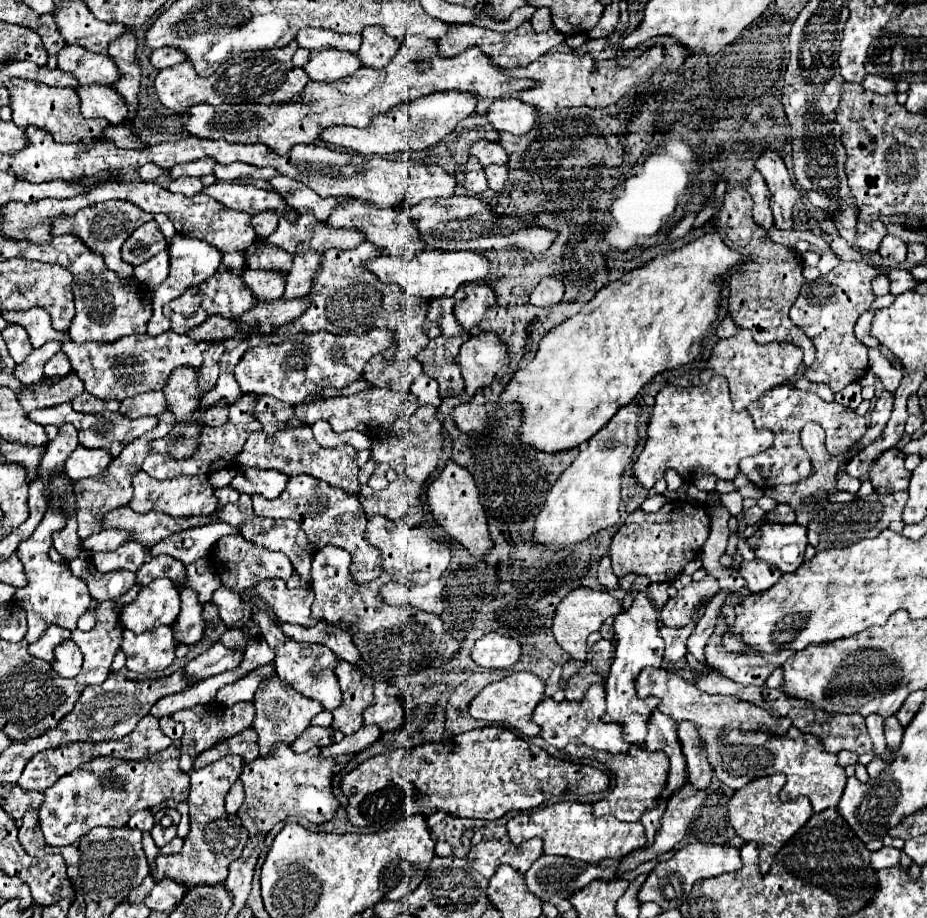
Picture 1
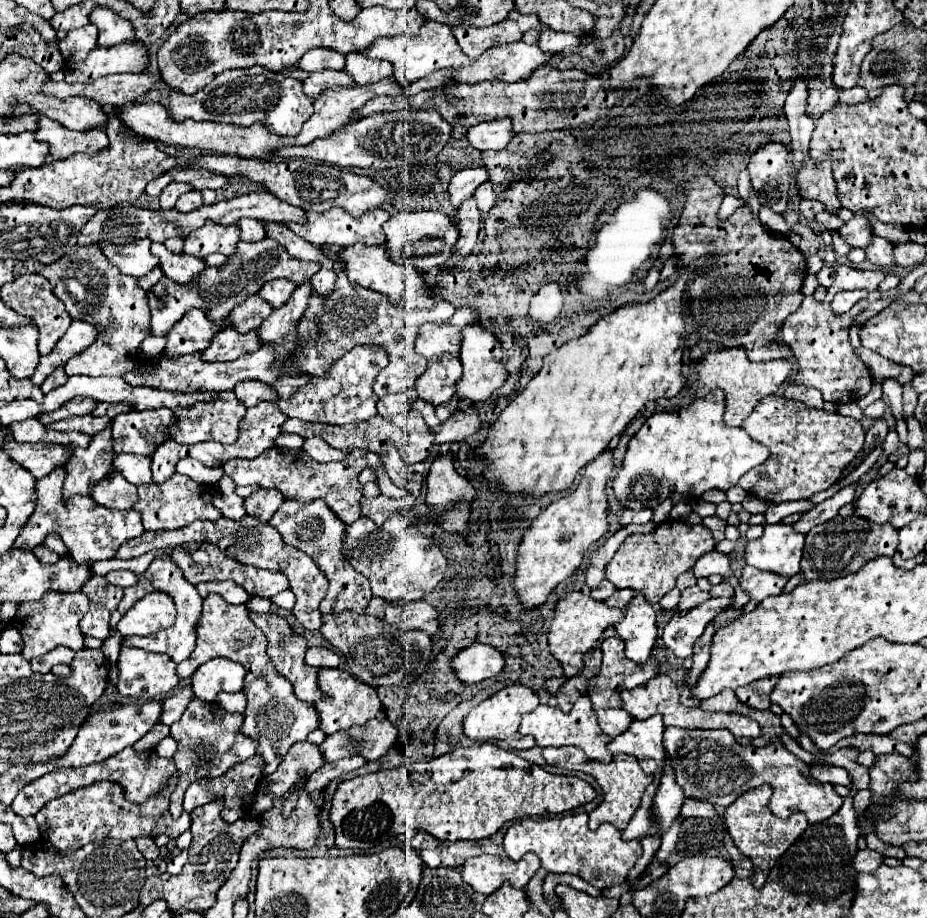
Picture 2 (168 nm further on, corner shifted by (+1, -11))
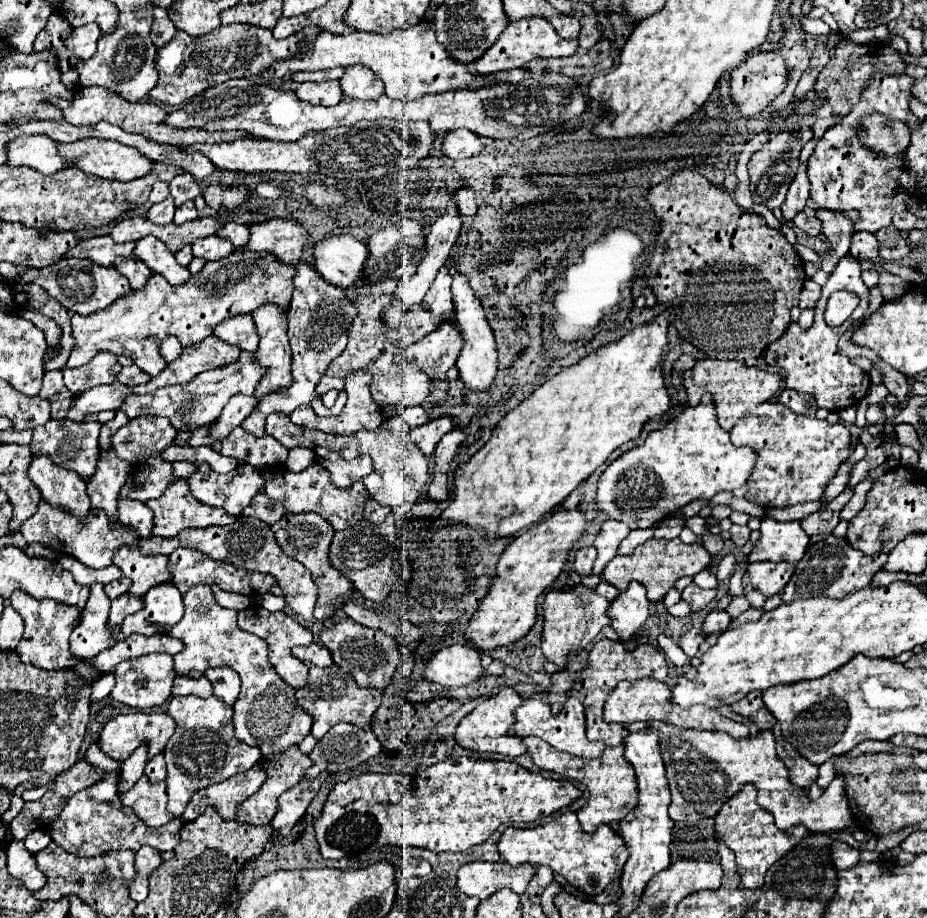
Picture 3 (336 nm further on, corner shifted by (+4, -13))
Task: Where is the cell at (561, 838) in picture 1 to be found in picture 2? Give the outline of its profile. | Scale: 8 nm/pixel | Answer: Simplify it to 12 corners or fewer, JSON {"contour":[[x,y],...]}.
{"contour":[[585,814],[515,822],[513,862],[535,852],[549,872],[595,888],[623,884],[637,840]]}

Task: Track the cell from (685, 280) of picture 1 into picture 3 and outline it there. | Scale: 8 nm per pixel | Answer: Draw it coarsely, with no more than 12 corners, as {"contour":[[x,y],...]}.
{"contour":[[668,318],[538,386],[440,524],[518,536],[670,408]]}

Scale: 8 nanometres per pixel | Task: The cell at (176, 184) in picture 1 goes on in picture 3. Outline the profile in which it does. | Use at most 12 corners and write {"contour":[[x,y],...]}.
{"contour":[[184,202],[176,208],[174,222],[184,224],[200,214],[194,202]]}

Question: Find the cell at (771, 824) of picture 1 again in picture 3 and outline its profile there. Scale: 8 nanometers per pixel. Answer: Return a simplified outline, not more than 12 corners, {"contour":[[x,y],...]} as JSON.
{"contour":[[746,784],[714,828],[736,854],[740,886],[756,890],[804,826],[778,830]]}

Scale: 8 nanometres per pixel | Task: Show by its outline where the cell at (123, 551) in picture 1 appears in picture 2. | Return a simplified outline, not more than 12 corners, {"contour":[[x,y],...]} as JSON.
{"contour":[[129,570],[109,572],[113,586],[135,586],[137,574]]}

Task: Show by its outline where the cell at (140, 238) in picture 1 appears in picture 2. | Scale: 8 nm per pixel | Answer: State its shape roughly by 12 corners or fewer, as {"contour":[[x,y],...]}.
{"contour":[[151,240],[125,246],[101,242],[107,260],[123,274],[143,276],[157,258],[149,250]]}

